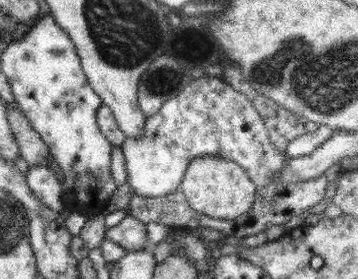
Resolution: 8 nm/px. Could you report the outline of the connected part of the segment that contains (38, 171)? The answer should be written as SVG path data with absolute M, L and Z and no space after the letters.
M43 165L29 166L25 178L33 194L42 203L54 211L62 211L64 207L62 186L53 170Z

